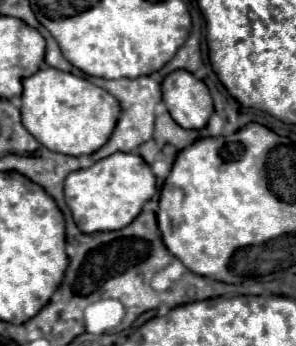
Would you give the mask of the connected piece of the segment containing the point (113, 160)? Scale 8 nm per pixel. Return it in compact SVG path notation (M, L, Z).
M115 152L85 170L75 170L65 178L65 202L81 232L121 230L131 224L143 204L155 194L151 166L139 154Z

